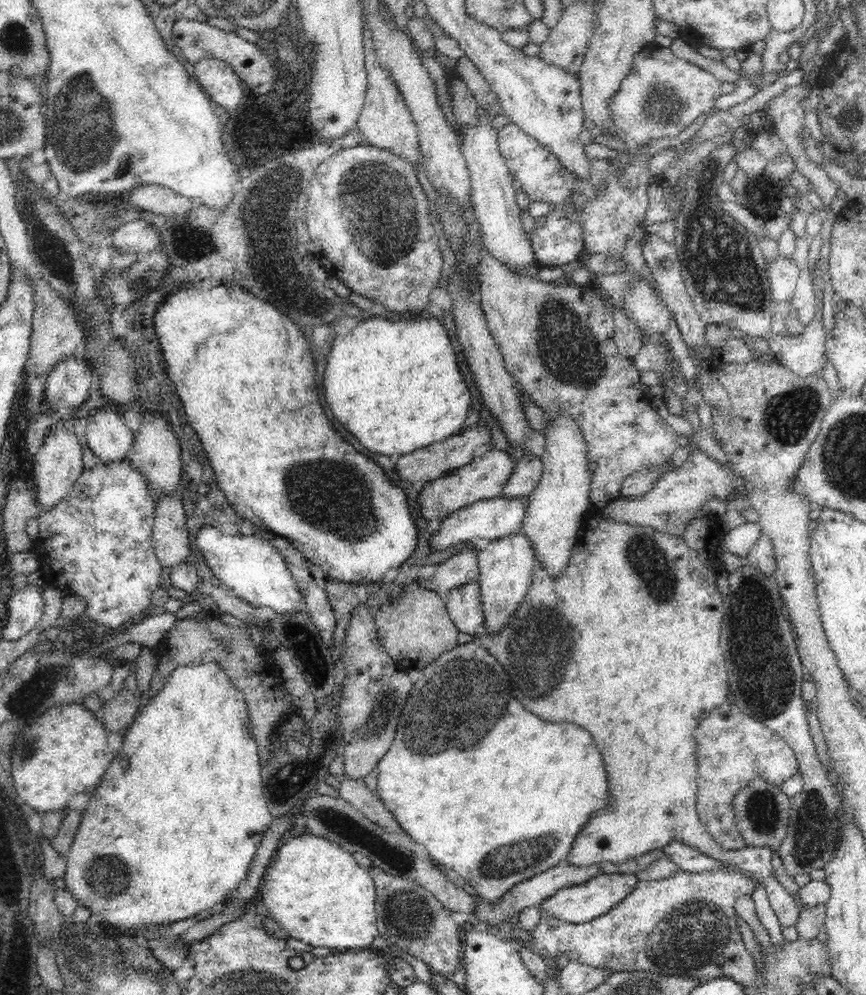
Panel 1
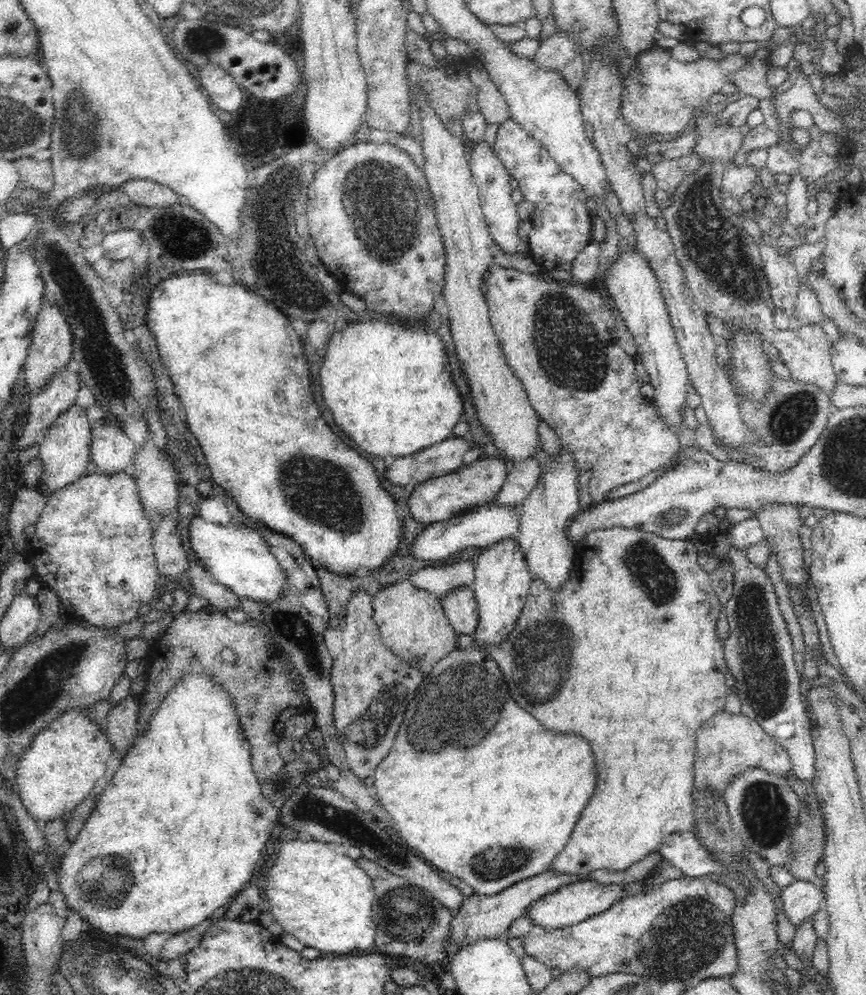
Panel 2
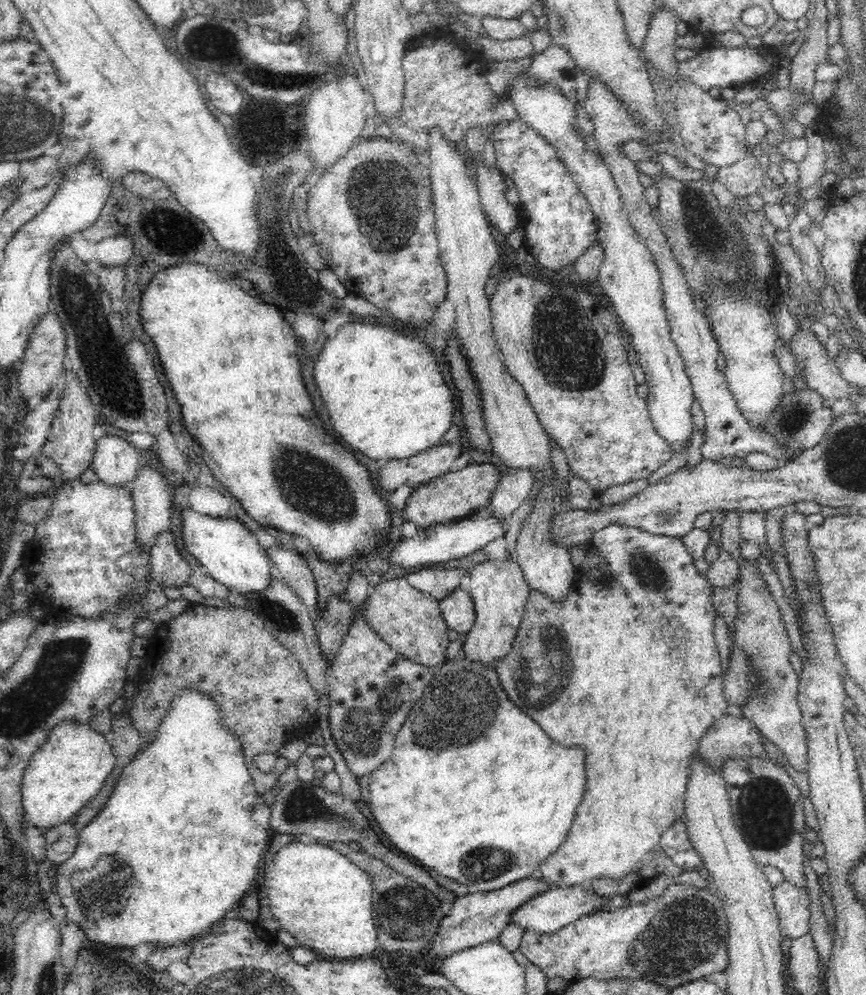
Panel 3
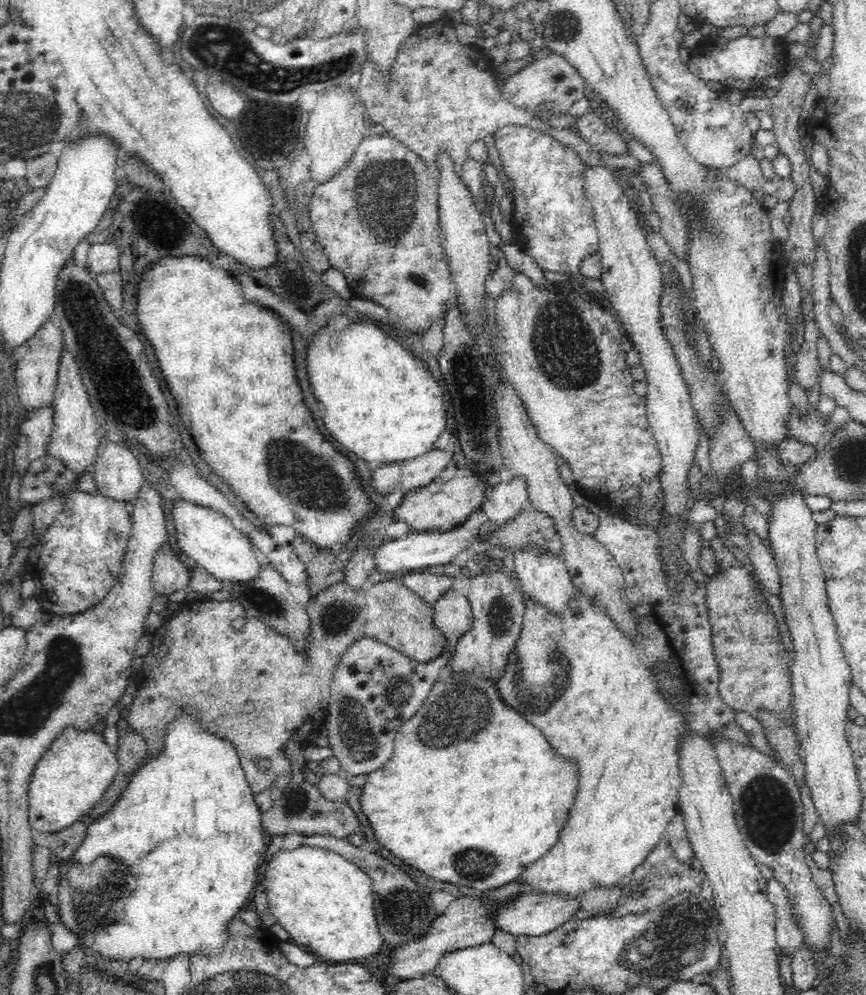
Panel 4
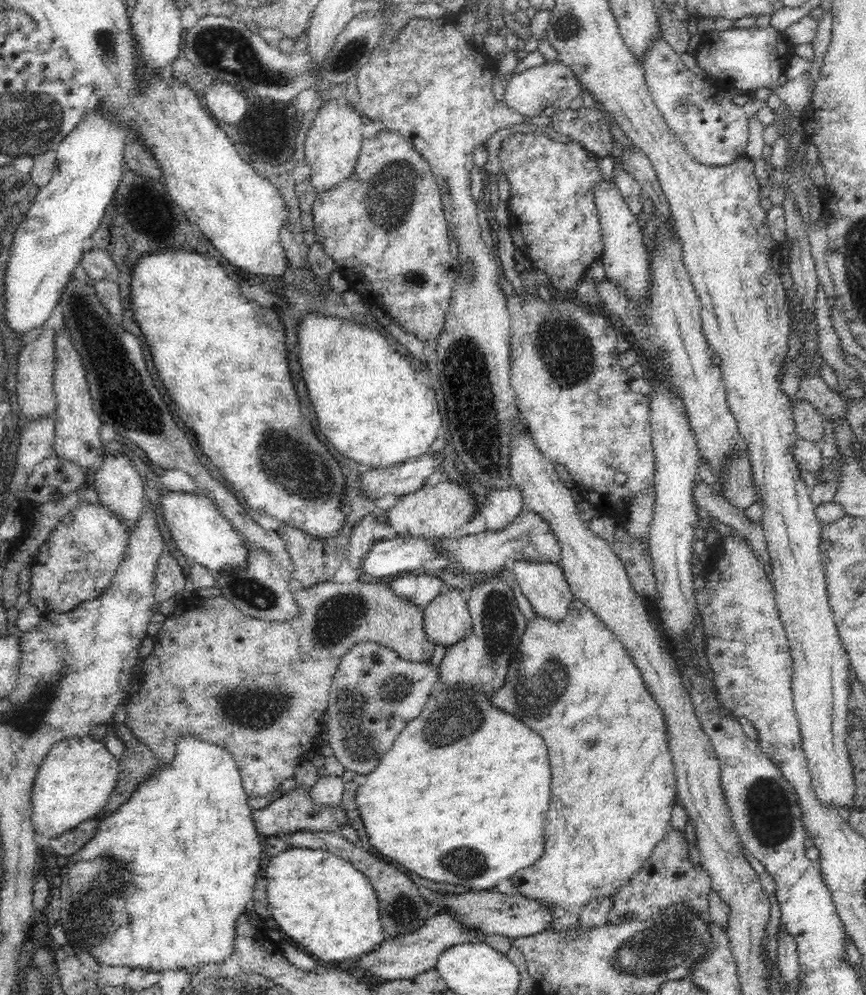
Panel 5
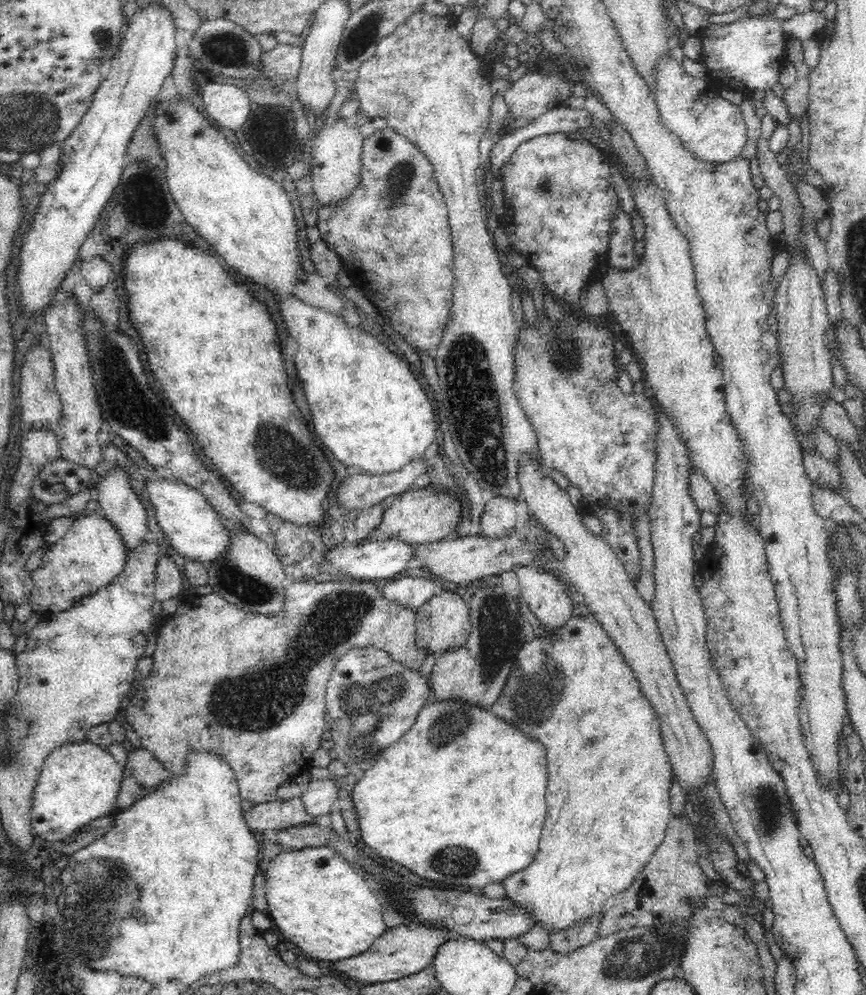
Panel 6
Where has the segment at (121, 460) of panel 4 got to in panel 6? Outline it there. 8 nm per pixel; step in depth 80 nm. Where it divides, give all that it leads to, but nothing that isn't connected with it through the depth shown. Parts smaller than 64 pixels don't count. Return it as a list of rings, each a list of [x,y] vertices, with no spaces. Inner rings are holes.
[[[124,470],[110,472],[100,482],[100,498],[102,512],[105,517],[120,531],[125,541],[125,550],[130,552],[146,534],[146,508],[138,500],[138,494],[128,484],[130,476]]]

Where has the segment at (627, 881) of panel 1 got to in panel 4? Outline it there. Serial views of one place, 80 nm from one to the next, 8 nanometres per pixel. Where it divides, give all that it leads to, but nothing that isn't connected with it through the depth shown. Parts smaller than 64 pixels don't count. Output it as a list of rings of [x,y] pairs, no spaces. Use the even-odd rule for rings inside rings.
[[[526,892],[516,898],[512,904],[508,904],[505,908],[496,910],[494,919],[496,919],[497,926],[501,928],[501,930],[510,932],[510,934],[514,936],[542,936],[570,920],[570,916],[581,909],[580,903],[581,901],[578,899],[578,895],[565,894],[564,892]]]

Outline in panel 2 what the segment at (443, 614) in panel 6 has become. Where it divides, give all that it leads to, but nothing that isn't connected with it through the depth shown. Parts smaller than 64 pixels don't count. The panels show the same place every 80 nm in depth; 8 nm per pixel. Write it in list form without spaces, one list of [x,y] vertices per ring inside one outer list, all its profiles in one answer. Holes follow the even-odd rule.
[[[460,586],[451,590],[442,599],[442,605],[450,625],[458,635],[472,635],[476,632],[479,613],[472,586]]]

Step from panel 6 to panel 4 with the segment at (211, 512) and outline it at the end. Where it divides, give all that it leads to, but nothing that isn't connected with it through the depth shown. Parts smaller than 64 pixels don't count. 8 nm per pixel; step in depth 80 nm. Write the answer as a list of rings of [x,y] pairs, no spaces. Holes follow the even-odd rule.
[[[178,497],[172,502],[170,516],[176,528],[176,540],[185,558],[195,566],[202,567],[220,582],[250,584],[258,582],[262,570],[252,539],[238,529],[232,519],[212,508],[196,505]]]

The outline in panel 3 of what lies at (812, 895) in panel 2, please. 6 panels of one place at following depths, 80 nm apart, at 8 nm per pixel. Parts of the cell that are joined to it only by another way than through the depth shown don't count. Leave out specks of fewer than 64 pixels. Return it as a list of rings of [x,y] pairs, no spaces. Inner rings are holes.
[[[784,881],[774,886],[773,901],[782,938],[790,938],[793,941],[809,932],[810,899],[806,885],[794,887]]]

